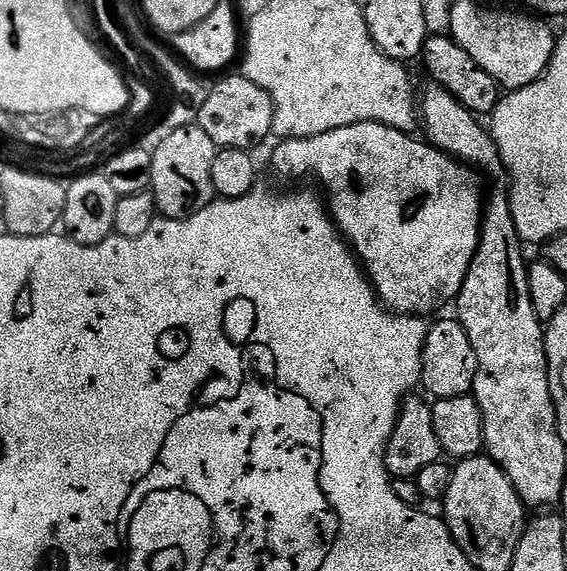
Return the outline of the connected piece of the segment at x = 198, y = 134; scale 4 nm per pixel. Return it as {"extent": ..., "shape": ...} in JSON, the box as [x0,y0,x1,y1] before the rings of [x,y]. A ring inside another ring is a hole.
{"extent":[150,123,219,221],"shape":[[[196,123],[182,127],[153,153],[152,183],[150,189],[159,214],[168,221],[183,221],[196,211],[208,207],[215,200],[212,187],[212,159],[216,159],[219,146]]]}

